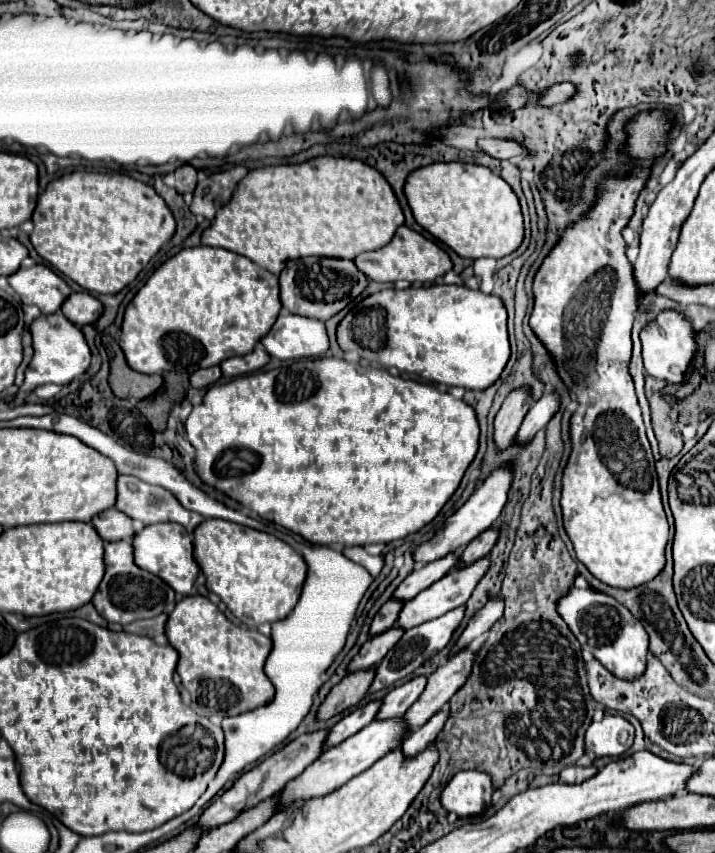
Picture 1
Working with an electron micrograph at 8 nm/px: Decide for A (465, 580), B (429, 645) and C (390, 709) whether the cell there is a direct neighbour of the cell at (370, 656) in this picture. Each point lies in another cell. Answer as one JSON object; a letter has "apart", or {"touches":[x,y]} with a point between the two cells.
{"A":{"touches":[400,626]},"B":{"touches":[390,648]},"C":"apart"}

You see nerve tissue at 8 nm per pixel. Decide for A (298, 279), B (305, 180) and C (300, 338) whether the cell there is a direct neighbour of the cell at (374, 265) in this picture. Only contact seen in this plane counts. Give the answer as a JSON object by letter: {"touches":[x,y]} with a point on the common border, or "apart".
{"A":{"touches":[362,270]},"B":{"touches":[381,247]},"C":"apart"}

